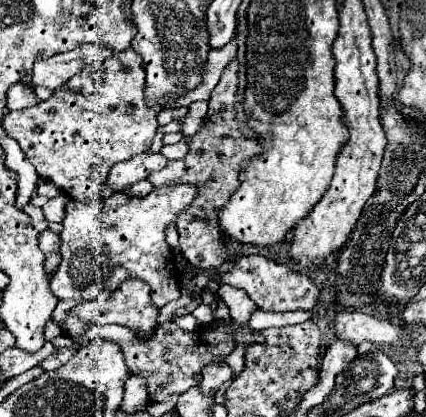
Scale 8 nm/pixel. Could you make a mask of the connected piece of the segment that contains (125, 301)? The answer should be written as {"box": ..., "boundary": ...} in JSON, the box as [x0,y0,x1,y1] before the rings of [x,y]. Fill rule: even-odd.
{"box":[85,278,159,340],"boundary":[[[131,278],[123,284],[119,284],[117,290],[109,296],[109,300],[105,300],[105,302],[85,302],[85,318],[91,320],[91,322],[97,322],[97,324],[125,326],[131,332],[135,332],[137,338],[149,340],[157,330],[157,318],[159,318],[159,308],[153,306],[149,292],[151,292],[151,288],[147,286],[147,282]]]}

